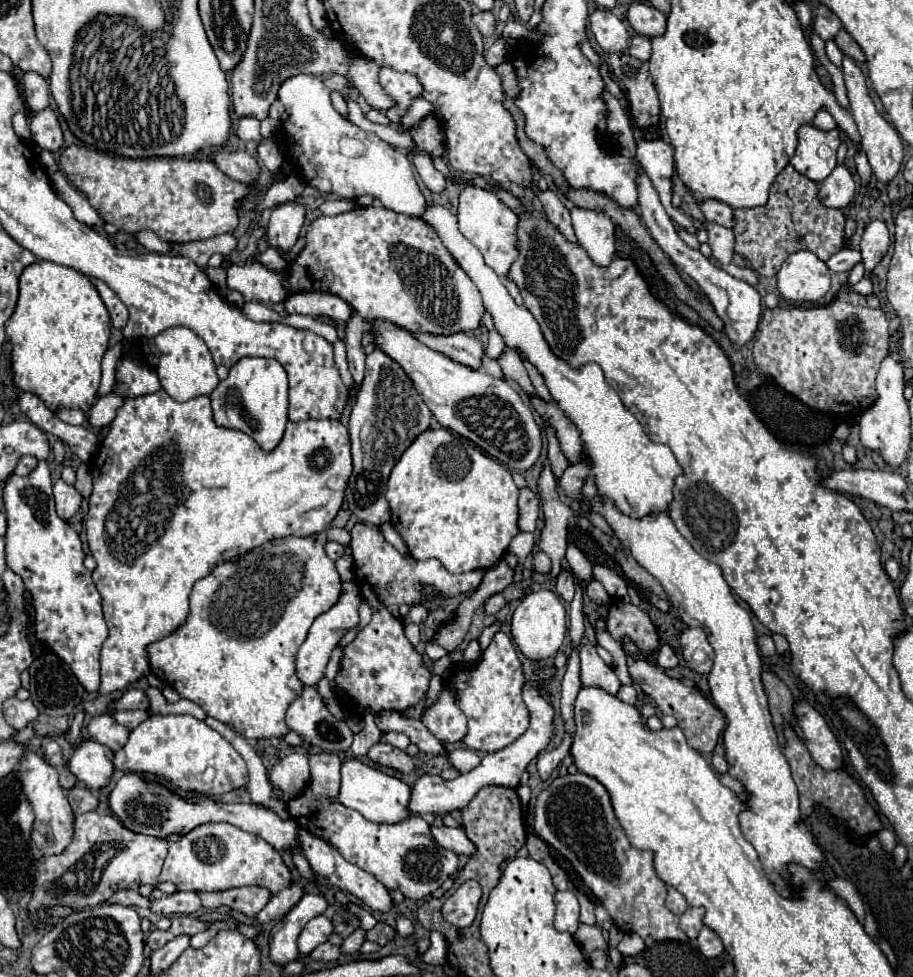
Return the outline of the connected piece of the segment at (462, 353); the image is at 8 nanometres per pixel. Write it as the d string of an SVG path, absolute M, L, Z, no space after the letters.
M413 332L417 340L421 340L425 346L431 350L437 350L449 358L453 358L459 364L465 364L469 368L481 368L481 356L483 356L483 346L481 342L465 332L449 334L449 336L435 336L435 334L421 334Z

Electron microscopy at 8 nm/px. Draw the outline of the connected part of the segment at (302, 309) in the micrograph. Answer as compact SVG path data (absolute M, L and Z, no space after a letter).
M314 292L311 295L291 295L285 300L285 310L289 314L305 314L305 316L329 316L335 320L339 328L339 336L343 338L343 326L351 314L351 306L339 296L328 292Z

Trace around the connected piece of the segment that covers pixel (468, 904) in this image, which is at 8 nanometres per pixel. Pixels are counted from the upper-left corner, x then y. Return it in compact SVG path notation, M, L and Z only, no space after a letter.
M467 880L443 904L441 914L449 924L453 924L457 928L467 928L473 924L473 920L477 916L479 902L481 902L481 886L475 880Z

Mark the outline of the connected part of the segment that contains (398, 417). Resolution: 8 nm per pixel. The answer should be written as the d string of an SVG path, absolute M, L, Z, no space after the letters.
M375 348L373 354L367 356L365 378L359 386L357 402L349 420L353 474L345 490L345 500L351 514L355 514L361 522L371 526L381 526L389 522L389 502L385 498L389 474L403 456L403 452L421 432L429 428L429 424L431 412L413 388L413 382L409 380L405 370L381 348Z

